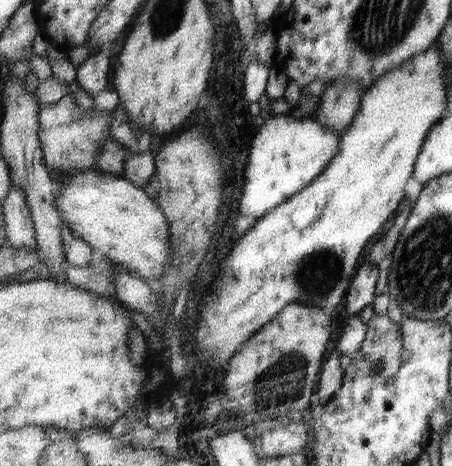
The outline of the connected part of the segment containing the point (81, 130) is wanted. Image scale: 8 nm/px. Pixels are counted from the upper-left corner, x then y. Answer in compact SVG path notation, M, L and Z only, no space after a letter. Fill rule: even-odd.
M75 92L67 94L61 101L42 103L39 107L40 127L42 127L39 138L49 172L59 174L71 172L73 169L96 168L105 141L112 141L109 129L111 117L123 112L118 106L111 110L97 109L94 106L85 109L80 104L77 105Z

